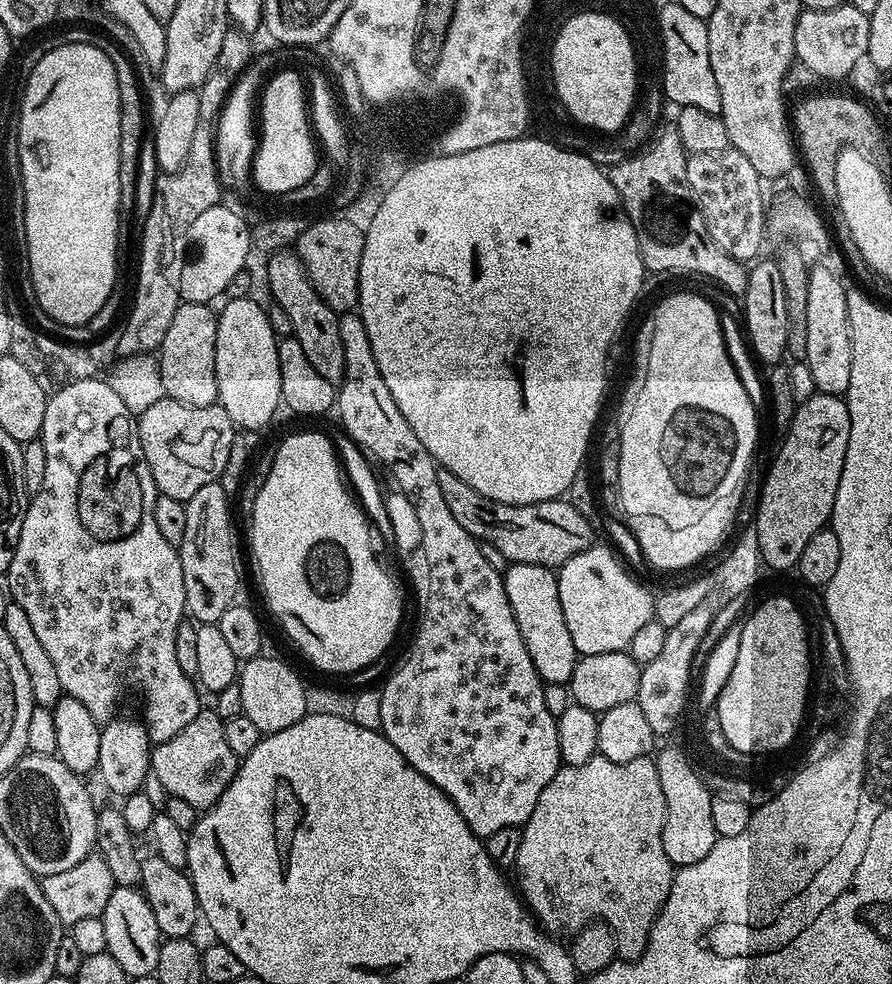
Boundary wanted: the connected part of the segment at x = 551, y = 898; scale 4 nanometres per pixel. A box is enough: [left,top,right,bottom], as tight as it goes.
[514,754,674,962]

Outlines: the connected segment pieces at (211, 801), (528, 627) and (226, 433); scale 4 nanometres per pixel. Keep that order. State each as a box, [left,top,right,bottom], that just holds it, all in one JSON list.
[[150,710,238,810],[502,563,578,684],[136,398,237,502]]

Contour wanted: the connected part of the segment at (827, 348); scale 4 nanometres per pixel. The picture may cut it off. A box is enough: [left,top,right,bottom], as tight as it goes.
[803,268,850,397]

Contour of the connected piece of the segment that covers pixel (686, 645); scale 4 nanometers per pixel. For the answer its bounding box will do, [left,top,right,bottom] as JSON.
[635,598,718,738]

